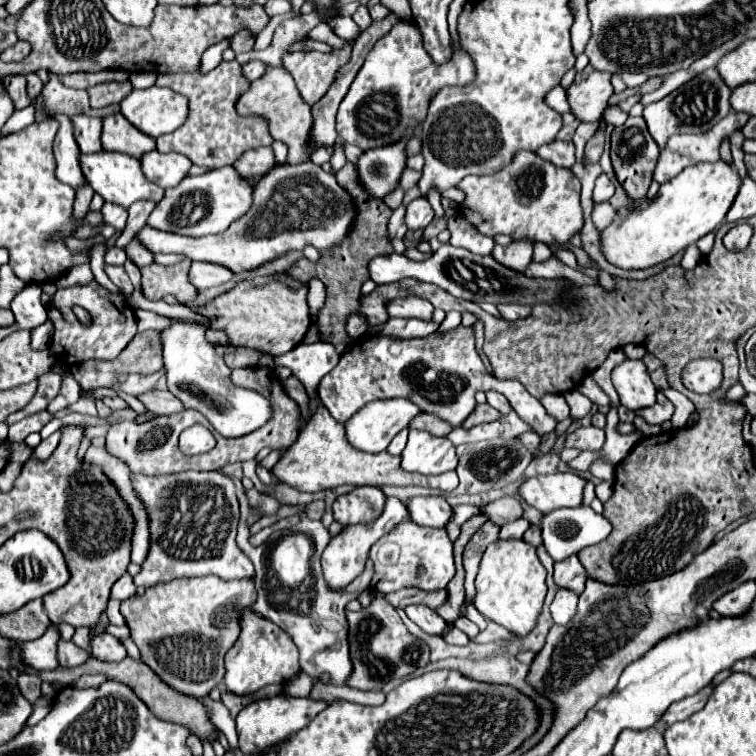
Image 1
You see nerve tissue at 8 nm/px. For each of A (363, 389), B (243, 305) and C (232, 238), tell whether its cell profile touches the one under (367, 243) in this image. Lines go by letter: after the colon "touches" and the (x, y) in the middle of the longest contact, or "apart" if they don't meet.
A: touches (348, 347)
B: touches (296, 278)
C: touches (356, 212)

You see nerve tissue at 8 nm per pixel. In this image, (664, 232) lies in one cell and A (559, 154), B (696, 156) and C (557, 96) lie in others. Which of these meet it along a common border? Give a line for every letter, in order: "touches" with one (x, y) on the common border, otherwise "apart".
A: apart
B: touches (688, 166)
C: apart

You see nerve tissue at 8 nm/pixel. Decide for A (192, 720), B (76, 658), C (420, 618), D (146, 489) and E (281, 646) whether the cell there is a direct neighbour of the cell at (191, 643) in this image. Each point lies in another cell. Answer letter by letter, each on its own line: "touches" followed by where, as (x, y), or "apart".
A: touches (165, 681)
B: apart
C: apart
D: touches (200, 576)
E: touches (234, 642)

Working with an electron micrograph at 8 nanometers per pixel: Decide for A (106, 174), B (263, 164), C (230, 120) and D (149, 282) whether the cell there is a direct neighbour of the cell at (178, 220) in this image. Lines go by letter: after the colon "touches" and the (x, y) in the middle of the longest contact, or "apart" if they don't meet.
A: touches (162, 198)
B: touches (239, 173)
C: touches (222, 166)
D: apart

